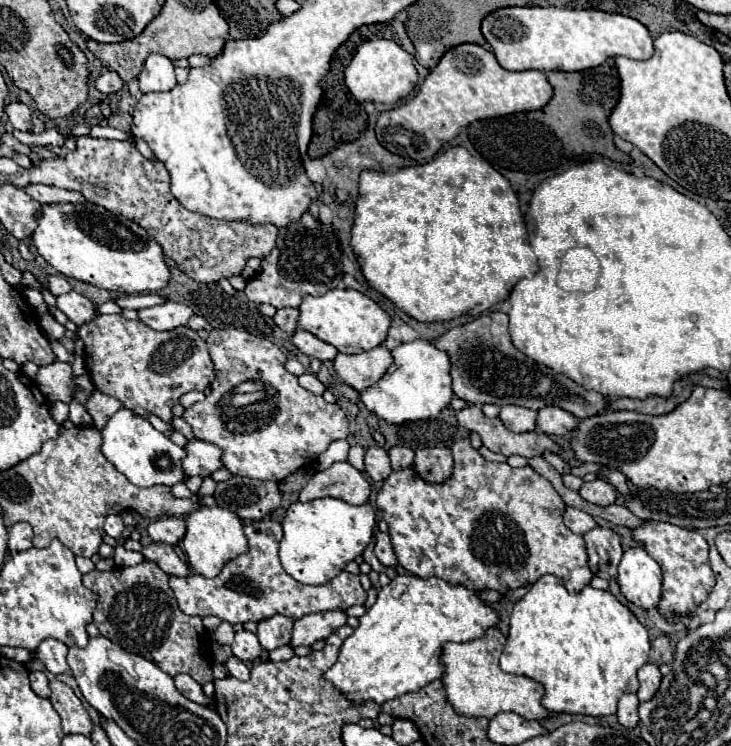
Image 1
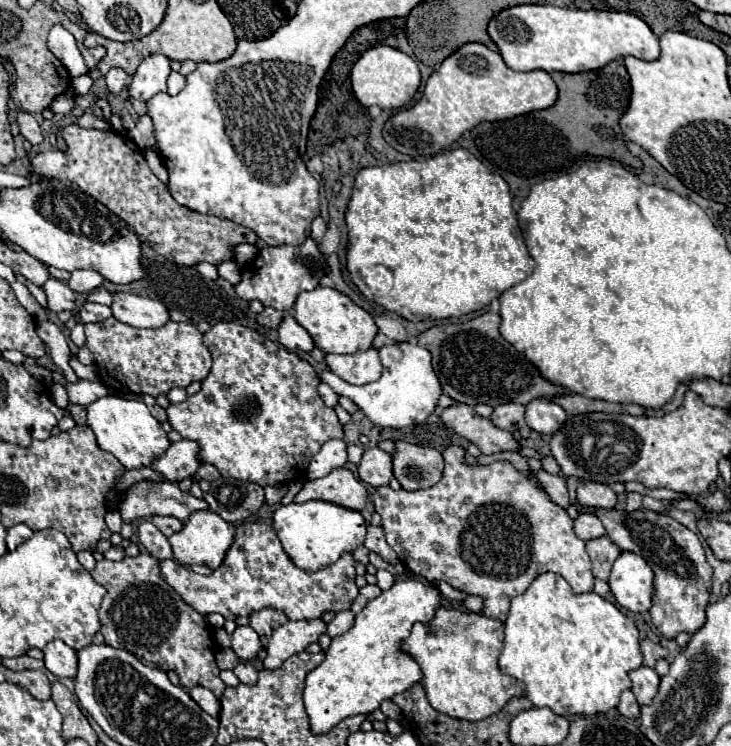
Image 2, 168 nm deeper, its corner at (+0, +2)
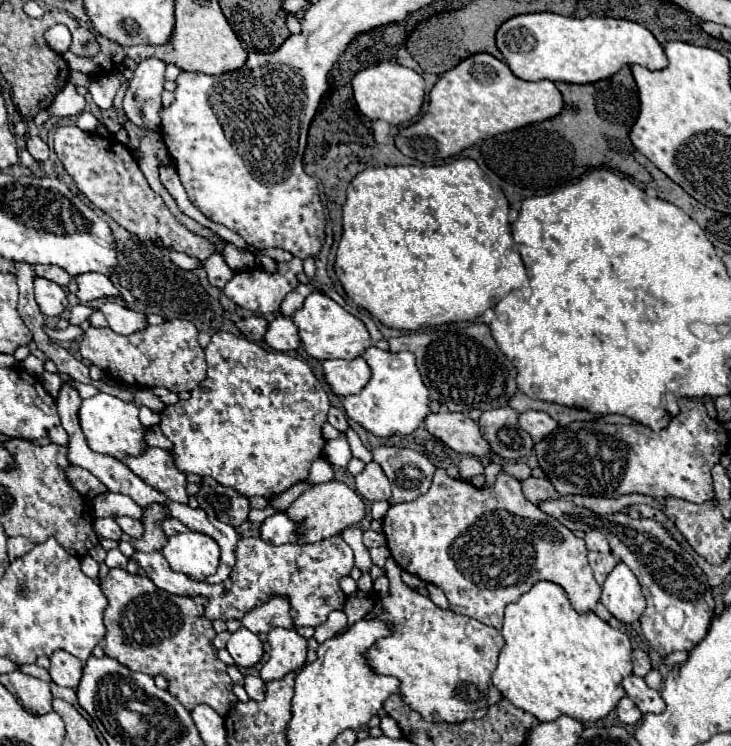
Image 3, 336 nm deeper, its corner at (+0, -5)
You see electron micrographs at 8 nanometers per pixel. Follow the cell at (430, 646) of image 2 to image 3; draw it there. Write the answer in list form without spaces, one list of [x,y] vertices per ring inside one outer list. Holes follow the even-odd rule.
[[[387,557],[385,571],[391,595],[377,599],[367,617],[379,615],[387,619],[393,635],[383,637],[367,651],[367,663],[381,675],[397,677],[401,681],[399,693],[403,701],[427,721],[463,723],[485,717],[489,707],[501,699],[501,691],[491,681],[505,645],[501,633],[473,617],[439,609],[427,595],[409,589],[399,579],[399,565],[393,557]]]

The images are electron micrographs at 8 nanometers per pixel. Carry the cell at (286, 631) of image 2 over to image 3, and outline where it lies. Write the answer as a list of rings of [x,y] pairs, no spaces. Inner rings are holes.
[[[273,629],[267,635],[271,645],[269,661],[261,667],[261,679],[273,681],[285,677],[289,671],[297,671],[305,665],[307,655],[307,639],[299,635],[295,629]]]

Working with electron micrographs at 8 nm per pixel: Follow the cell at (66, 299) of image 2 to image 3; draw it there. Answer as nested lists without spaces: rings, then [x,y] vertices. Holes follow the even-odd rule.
[[[35,277],[35,299],[43,315],[59,317],[67,307],[67,293],[61,285]]]

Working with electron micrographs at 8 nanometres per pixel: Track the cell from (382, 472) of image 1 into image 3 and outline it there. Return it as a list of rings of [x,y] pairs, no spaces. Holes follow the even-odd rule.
[[[371,461],[365,465],[365,469],[355,477],[357,493],[369,501],[381,501],[391,497],[391,483],[379,463]]]

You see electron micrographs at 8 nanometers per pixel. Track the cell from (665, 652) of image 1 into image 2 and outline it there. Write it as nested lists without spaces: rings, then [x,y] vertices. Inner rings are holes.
[[[645,638],[645,640],[641,640],[641,654],[643,654],[643,664],[653,668],[659,658],[667,656],[667,648],[663,648],[661,644],[651,642],[649,638]]]

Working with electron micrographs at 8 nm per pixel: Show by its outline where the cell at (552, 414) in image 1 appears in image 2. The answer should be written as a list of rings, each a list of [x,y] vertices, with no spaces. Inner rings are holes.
[[[531,400],[531,404],[525,406],[525,420],[531,430],[541,434],[555,434],[561,424],[567,420],[567,412],[551,402],[551,400]]]

